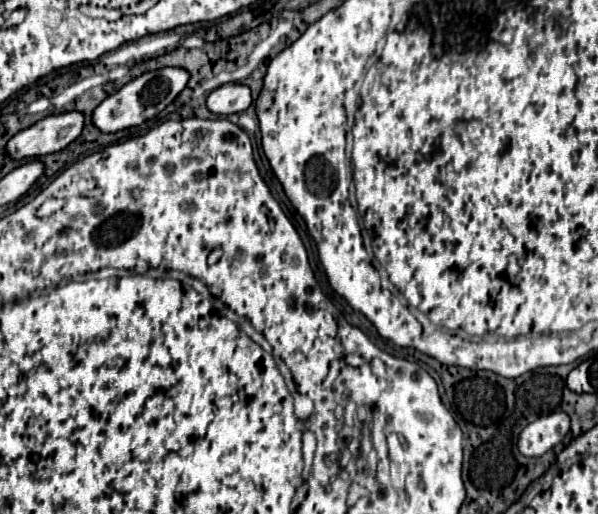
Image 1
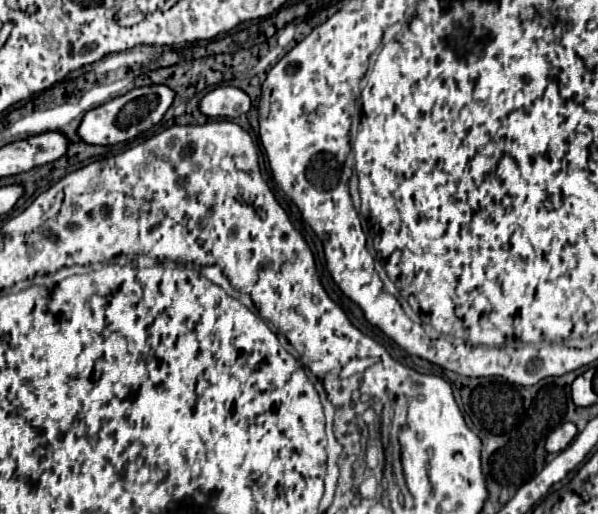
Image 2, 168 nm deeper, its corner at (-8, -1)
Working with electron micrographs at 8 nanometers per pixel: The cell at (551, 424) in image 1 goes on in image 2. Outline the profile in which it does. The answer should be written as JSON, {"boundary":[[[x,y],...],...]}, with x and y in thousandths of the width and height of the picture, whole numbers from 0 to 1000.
{"boundary":[[[943,821],[940,829],[926,833],[916,848],[913,848],[913,879],[933,883],[940,875],[946,875],[946,868],[953,868],[953,860],[963,852],[963,825],[960,821]]]}

